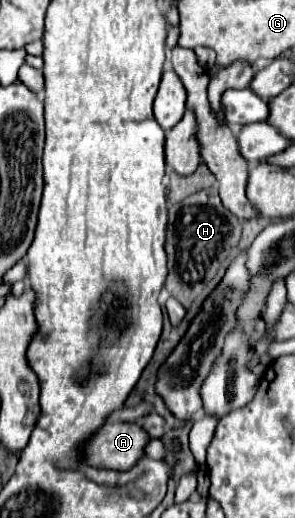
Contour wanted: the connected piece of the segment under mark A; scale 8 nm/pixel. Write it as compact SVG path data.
M107 422L87 444L85 462L111 470L127 471L143 456L149 434L135 422Z

